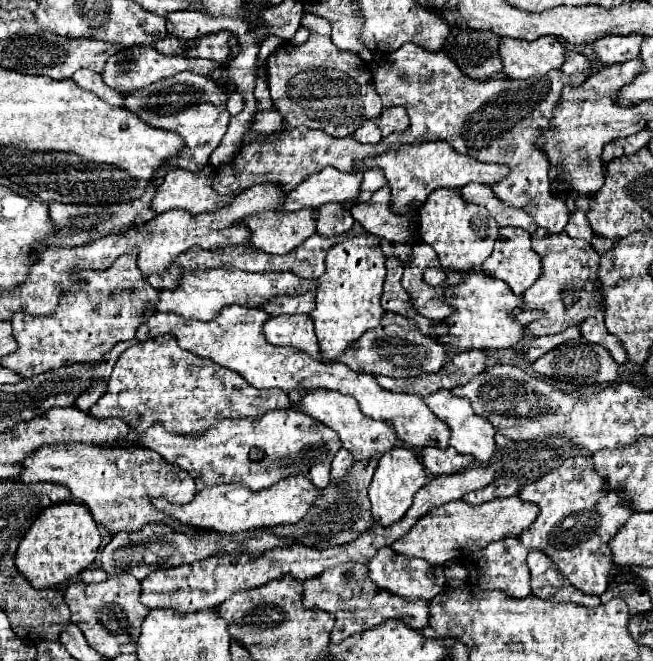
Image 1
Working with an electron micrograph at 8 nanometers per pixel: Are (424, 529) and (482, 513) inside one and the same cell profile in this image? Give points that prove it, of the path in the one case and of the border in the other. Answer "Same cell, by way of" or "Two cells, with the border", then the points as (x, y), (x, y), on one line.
Same cell, by way of (454, 533)

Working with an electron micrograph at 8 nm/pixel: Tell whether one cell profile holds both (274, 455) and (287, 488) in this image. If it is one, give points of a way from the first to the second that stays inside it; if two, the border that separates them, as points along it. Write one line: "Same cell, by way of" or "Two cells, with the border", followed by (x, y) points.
Two cells, with the border (244, 485), (248, 486), (251, 490), (259, 491), (276, 484), (283, 478), (301, 474), (301, 476), (308, 478), (310, 483), (322, 489)

